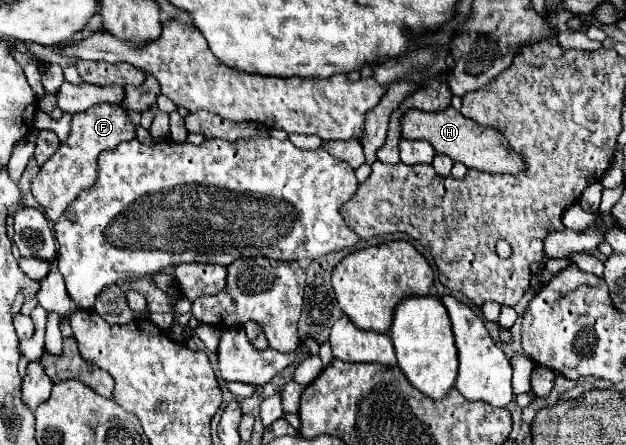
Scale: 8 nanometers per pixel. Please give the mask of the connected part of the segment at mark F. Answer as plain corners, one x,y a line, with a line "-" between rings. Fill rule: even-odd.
97,104
85,112
73,114
71,120
71,132
67,140
59,146
59,150
41,166
39,174
31,182
31,192
39,206
45,210
45,214
55,222
63,212
69,208
69,204
77,198
81,190
87,190
95,184
95,172
97,172
97,156
103,150
111,150
121,142
135,138
135,124
131,122
127,110
123,110
119,104

